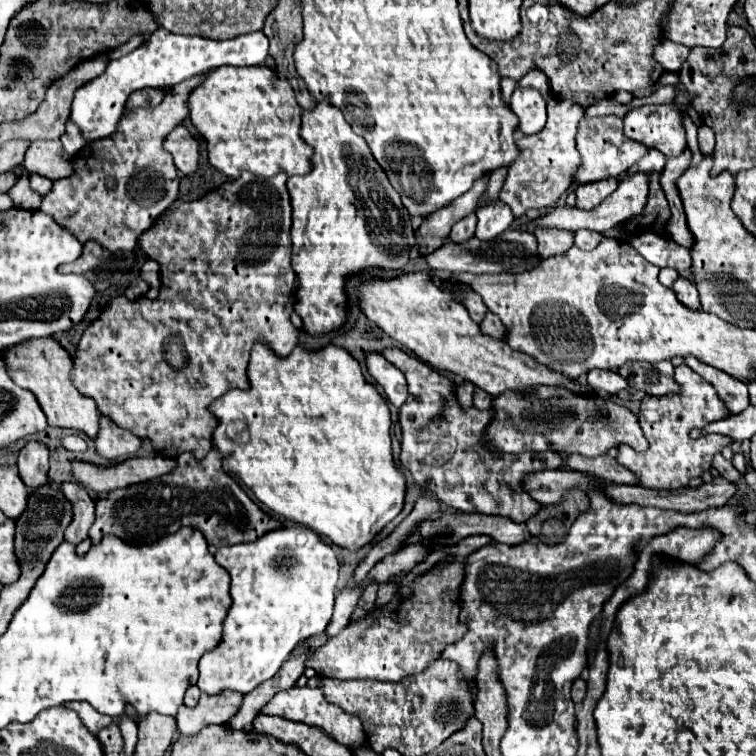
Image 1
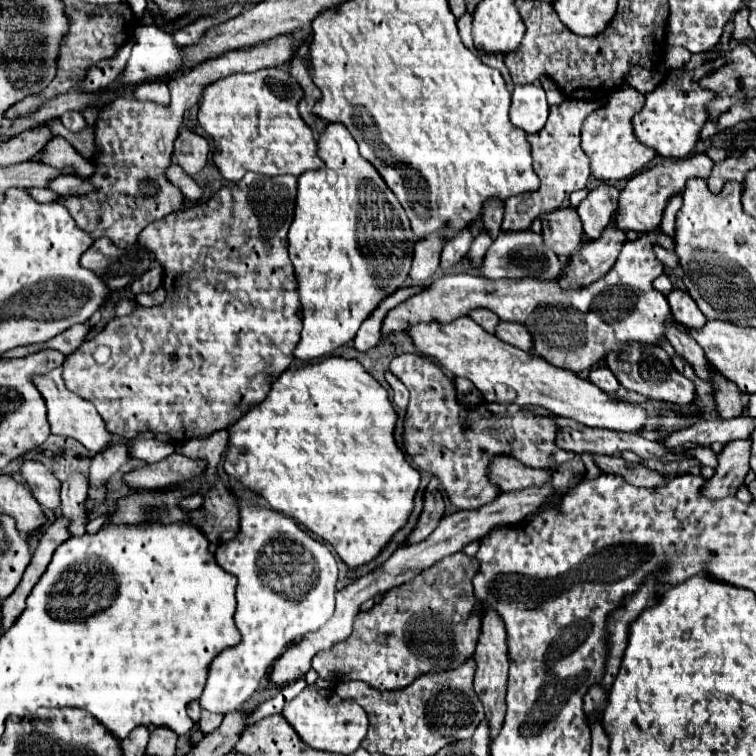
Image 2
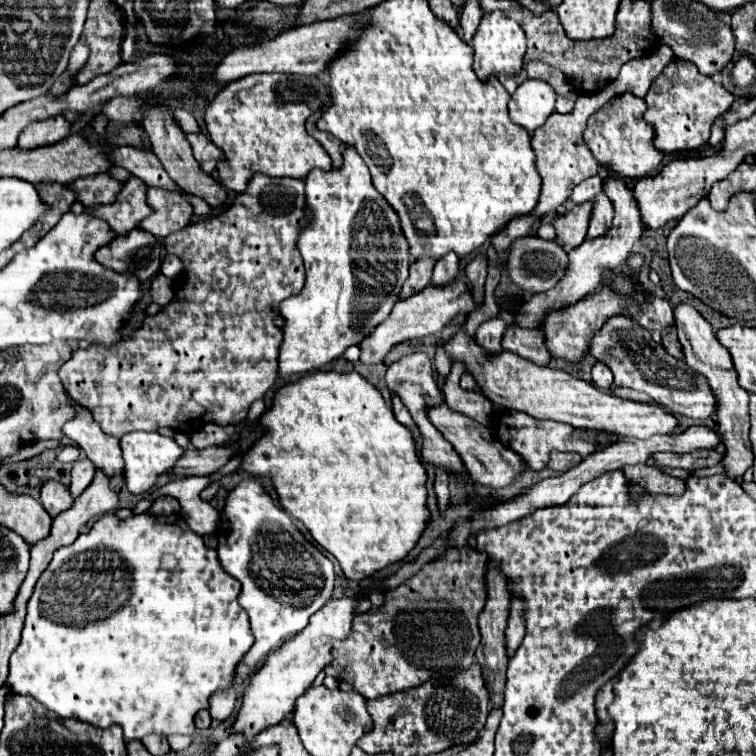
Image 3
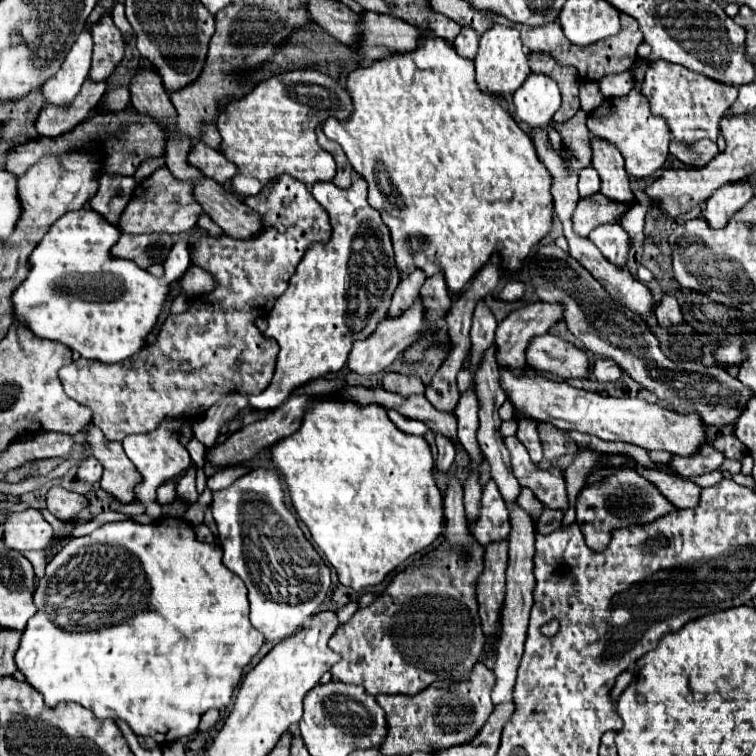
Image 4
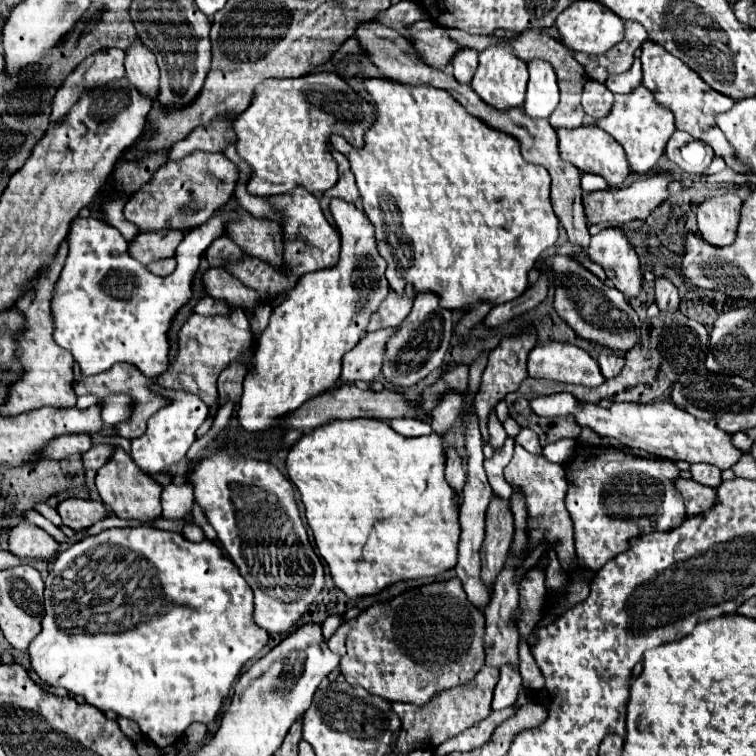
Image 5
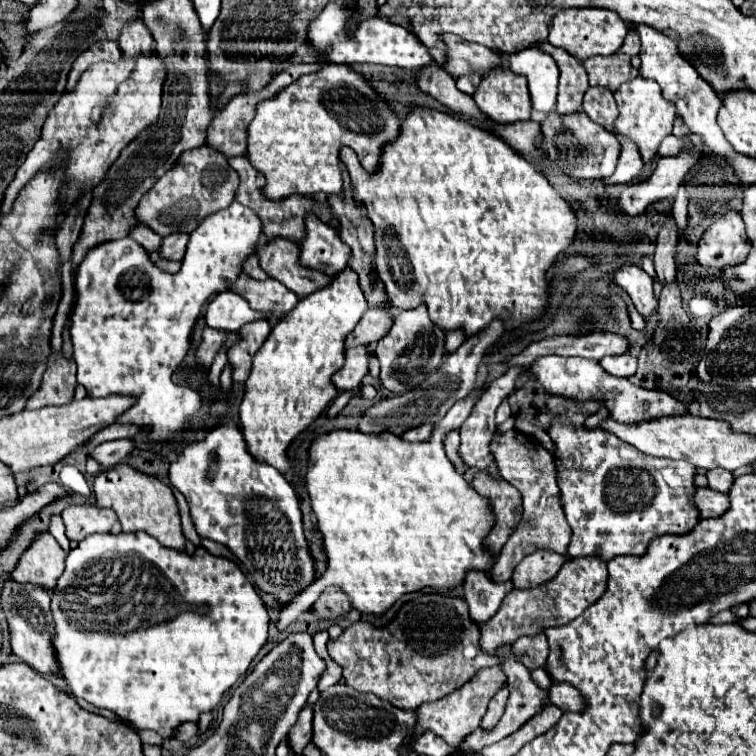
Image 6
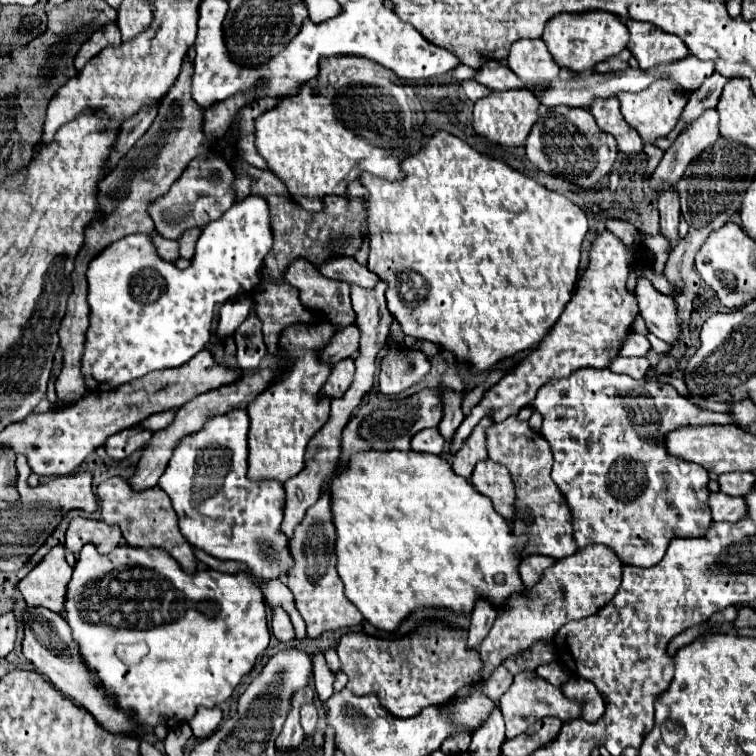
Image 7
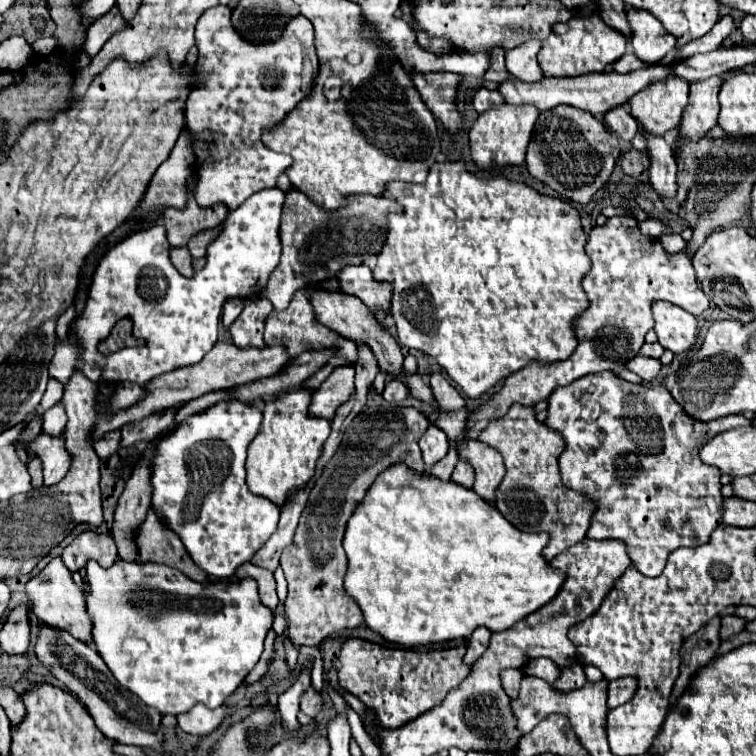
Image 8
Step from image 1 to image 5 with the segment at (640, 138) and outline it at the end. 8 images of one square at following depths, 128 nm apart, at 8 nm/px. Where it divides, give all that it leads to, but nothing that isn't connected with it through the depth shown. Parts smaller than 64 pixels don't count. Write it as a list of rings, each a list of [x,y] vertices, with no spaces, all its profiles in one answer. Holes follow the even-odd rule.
[[[646,40],[642,44],[642,72],[644,72],[644,80],[642,84],[646,84],[648,90],[652,90],[654,98],[668,106],[674,112],[676,118],[676,128],[688,132],[692,138],[708,144],[716,156],[726,160],[726,166],[732,168],[738,174],[744,174],[744,166],[736,160],[734,148],[730,146],[730,142],[726,140],[726,136],[722,134],[722,130],[716,126],[714,118],[718,112],[730,110],[734,106],[732,98],[726,98],[724,94],[718,94],[716,90],[710,90],[710,86],[706,86],[706,82],[694,72],[690,70],[682,60],[678,60],[676,56],[672,56],[670,52],[664,50],[664,46],[660,46],[654,40]]]

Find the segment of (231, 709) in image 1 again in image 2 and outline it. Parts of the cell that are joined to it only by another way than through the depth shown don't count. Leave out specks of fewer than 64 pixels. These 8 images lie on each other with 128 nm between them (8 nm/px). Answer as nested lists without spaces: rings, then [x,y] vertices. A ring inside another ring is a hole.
[[[202,710],[202,718],[200,718],[200,730],[204,732],[204,734],[208,734],[208,732],[212,732],[218,724],[222,722],[222,718],[218,718],[216,714],[210,714],[210,712],[204,712]]]

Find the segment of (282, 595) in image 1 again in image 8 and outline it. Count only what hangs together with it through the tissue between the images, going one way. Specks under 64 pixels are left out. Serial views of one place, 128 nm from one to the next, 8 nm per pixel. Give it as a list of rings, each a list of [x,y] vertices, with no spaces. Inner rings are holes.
[[[240,400],[218,402],[206,410],[182,420],[166,438],[154,446],[154,458],[150,458],[150,482],[152,482],[152,510],[158,514],[164,526],[176,532],[186,546],[192,560],[210,576],[220,580],[230,580],[236,574],[236,568],[248,562],[264,542],[274,534],[280,510],[250,494],[246,486],[246,450],[258,430],[262,428],[262,410],[254,404]]]

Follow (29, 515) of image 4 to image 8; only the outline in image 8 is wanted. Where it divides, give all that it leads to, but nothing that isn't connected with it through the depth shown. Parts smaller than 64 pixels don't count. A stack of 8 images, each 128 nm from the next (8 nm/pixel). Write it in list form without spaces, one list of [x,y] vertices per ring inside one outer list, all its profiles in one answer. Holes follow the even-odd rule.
[[[56,556],[38,576],[26,582],[26,590],[30,596],[32,612],[42,624],[48,624],[56,630],[70,632],[76,640],[90,644],[92,642],[92,618],[86,612],[86,600],[82,590],[74,584],[72,574],[62,566],[60,556]]]

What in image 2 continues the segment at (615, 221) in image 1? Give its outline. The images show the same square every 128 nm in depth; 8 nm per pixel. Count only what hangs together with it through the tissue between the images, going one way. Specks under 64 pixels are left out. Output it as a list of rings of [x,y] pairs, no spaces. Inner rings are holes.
[[[696,154],[696,156],[684,158],[684,160],[662,160],[660,164],[636,174],[632,180],[628,180],[626,188],[620,192],[618,210],[614,214],[618,226],[622,226],[622,230],[634,230],[634,232],[644,232],[644,234],[652,232],[654,228],[660,226],[668,200],[676,194],[682,194],[682,190],[690,178],[708,180],[712,166],[714,166],[714,162],[706,154]]]

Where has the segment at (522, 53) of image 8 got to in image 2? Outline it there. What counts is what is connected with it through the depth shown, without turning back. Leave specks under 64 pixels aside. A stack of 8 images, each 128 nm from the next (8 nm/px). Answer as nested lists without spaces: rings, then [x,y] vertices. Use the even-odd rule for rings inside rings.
[[[524,84],[514,88],[510,120],[526,134],[534,134],[544,128],[548,110],[550,106],[546,102],[546,92],[540,84]]]

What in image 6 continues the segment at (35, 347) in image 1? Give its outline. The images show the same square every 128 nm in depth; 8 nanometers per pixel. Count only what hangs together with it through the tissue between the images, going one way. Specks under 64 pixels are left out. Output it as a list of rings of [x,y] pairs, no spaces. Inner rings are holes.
[[[118,464],[94,478],[94,494],[98,508],[112,508],[122,524],[124,532],[146,532],[154,536],[162,546],[184,550],[186,538],[182,540],[182,524],[178,514],[176,498],[170,486],[162,484],[158,478],[142,474],[128,464]]]

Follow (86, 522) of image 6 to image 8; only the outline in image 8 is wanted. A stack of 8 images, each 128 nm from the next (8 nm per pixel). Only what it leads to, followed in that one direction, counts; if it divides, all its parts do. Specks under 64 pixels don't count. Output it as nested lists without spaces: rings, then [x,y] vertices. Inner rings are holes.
[[[82,532],[62,554],[62,562],[70,572],[78,572],[88,560],[96,560],[102,568],[110,568],[118,558],[114,540],[110,534]]]

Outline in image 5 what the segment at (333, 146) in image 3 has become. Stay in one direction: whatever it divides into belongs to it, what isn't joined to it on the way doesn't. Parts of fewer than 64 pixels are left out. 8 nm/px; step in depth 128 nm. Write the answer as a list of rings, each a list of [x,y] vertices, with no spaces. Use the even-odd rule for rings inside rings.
[[[330,148],[330,152],[332,152],[332,156],[334,156],[336,164],[338,164],[340,180],[338,180],[338,184],[336,184],[334,188],[330,188],[328,192],[322,194],[320,206],[322,206],[322,210],[324,210],[326,220],[336,228],[336,222],[334,222],[334,218],[332,218],[332,214],[330,214],[330,198],[332,198],[332,200],[334,200],[334,198],[344,198],[346,202],[352,202],[352,204],[358,206],[358,202],[360,202],[360,192],[358,192],[358,186],[356,186],[356,182],[354,182],[354,174],[350,172],[350,166],[348,166],[346,158],[344,158],[342,154],[338,154],[336,150],[332,150],[332,148]]]

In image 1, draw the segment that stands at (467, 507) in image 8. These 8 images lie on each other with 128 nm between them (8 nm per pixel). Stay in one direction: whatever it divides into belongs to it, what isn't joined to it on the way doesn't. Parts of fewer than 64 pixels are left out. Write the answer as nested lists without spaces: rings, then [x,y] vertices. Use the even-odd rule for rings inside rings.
[[[260,344],[254,346],[252,350],[252,358],[250,358],[250,366],[248,366],[248,378],[250,378],[250,390],[242,392],[242,390],[234,390],[234,392],[226,392],[224,396],[220,396],[210,410],[218,416],[220,424],[214,432],[214,446],[218,446],[220,454],[226,458],[230,456],[230,462],[222,462],[222,468],[226,474],[240,478],[254,494],[256,498],[266,504],[272,512],[288,518],[294,524],[302,524],[318,534],[328,536],[336,546],[348,548],[348,550],[358,550],[366,544],[372,542],[372,538],[390,522],[394,520],[402,506],[404,506],[404,496],[406,496],[406,478],[404,474],[396,468],[394,464],[394,456],[392,456],[392,442],[390,442],[390,410],[386,400],[378,394],[378,390],[366,382],[360,364],[342,348],[338,346],[326,346],[320,352],[308,352],[302,350],[300,346],[296,346],[296,350],[288,356],[288,358],[278,358],[272,350],[268,350],[266,346],[262,348]]]

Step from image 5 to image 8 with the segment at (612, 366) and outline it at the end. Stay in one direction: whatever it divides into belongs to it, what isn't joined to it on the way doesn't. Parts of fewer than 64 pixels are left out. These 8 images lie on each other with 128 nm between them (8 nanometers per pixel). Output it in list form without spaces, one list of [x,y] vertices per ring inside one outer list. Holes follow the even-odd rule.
[[[638,356],[638,358],[632,358],[628,364],[626,364],[628,370],[636,372],[642,380],[654,380],[662,368],[660,360],[654,360],[654,358],[648,358],[648,356]]]

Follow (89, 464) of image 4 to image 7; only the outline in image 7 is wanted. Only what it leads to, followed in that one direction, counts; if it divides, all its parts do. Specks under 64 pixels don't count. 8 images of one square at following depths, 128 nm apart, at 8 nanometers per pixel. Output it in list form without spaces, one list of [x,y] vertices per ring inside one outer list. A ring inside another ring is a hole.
[[[126,428],[126,430],[120,430],[118,434],[112,434],[108,440],[106,440],[106,452],[110,458],[114,460],[124,460],[128,458],[132,452],[140,450],[144,446],[144,442],[150,440],[154,432],[152,430],[144,430],[144,428]]]

